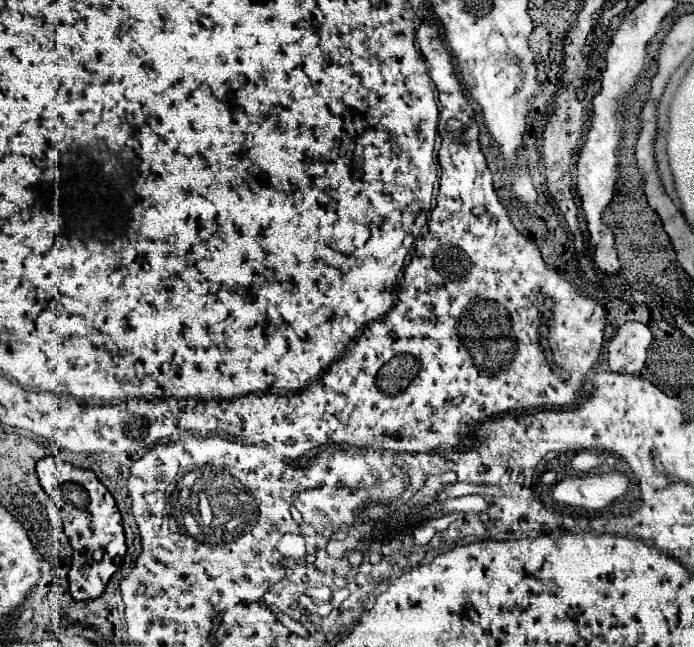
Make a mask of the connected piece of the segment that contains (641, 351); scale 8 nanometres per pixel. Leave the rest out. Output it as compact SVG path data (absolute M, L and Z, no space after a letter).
M626 322L616 332L608 346L608 362L612 372L636 374L646 362L646 350L652 342L652 334L646 324Z

